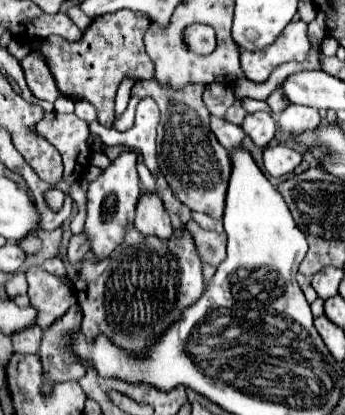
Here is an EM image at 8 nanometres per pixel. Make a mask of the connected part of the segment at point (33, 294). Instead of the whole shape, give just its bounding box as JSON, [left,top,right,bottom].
[25,267,77,329]

